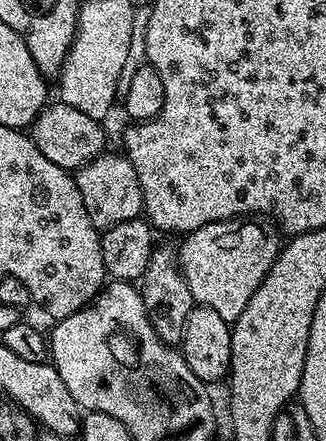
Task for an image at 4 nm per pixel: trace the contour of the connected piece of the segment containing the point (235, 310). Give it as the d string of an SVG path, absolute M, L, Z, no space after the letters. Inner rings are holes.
M257 218L220 220L199 226L182 239L185 241L176 249L175 259L191 290L194 305L215 310L219 318L230 322L243 314L251 294L259 290L267 270L271 270L283 247L278 229L265 229L261 224L264 223Z

